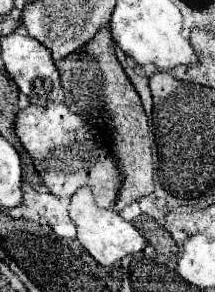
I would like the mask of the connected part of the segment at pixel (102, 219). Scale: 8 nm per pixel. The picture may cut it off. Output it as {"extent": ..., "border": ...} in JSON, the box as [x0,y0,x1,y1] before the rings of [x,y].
{"extent":[69,188,147,266],"border":[[[79,188],[73,198],[71,198],[71,206],[69,206],[69,216],[77,226],[77,240],[85,246],[85,250],[101,264],[101,266],[115,266],[119,260],[123,260],[129,254],[137,254],[141,252],[147,242],[145,238],[139,234],[139,230],[125,222],[117,212],[107,210],[97,206],[95,196],[91,192],[91,188]]]}

